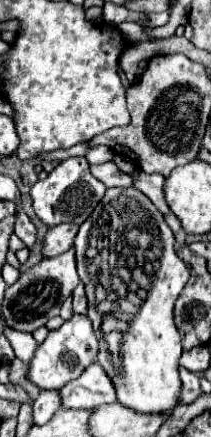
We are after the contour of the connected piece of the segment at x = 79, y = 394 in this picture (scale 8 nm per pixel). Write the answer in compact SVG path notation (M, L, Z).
M94 363L84 373L60 389L64 409L96 409L104 403L116 403L112 381L104 369Z

